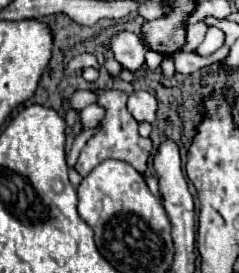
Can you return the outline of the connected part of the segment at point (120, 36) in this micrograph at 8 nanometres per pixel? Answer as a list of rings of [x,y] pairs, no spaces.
[[[113,27],[111,49],[113,49],[115,59],[127,71],[139,71],[145,63],[145,45],[141,43],[141,39],[135,33]]]

